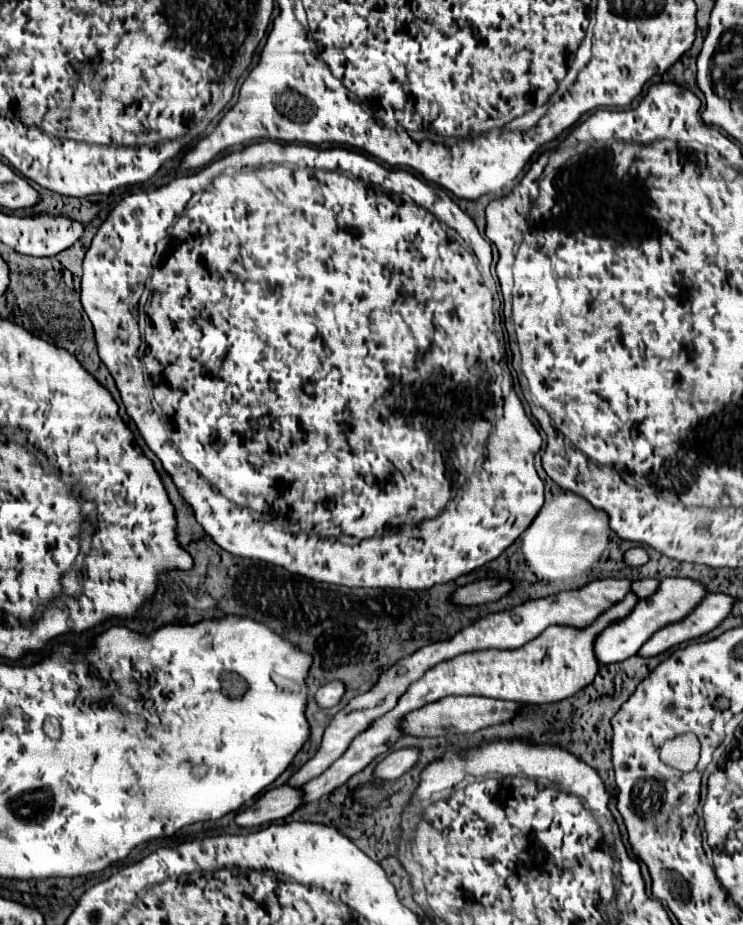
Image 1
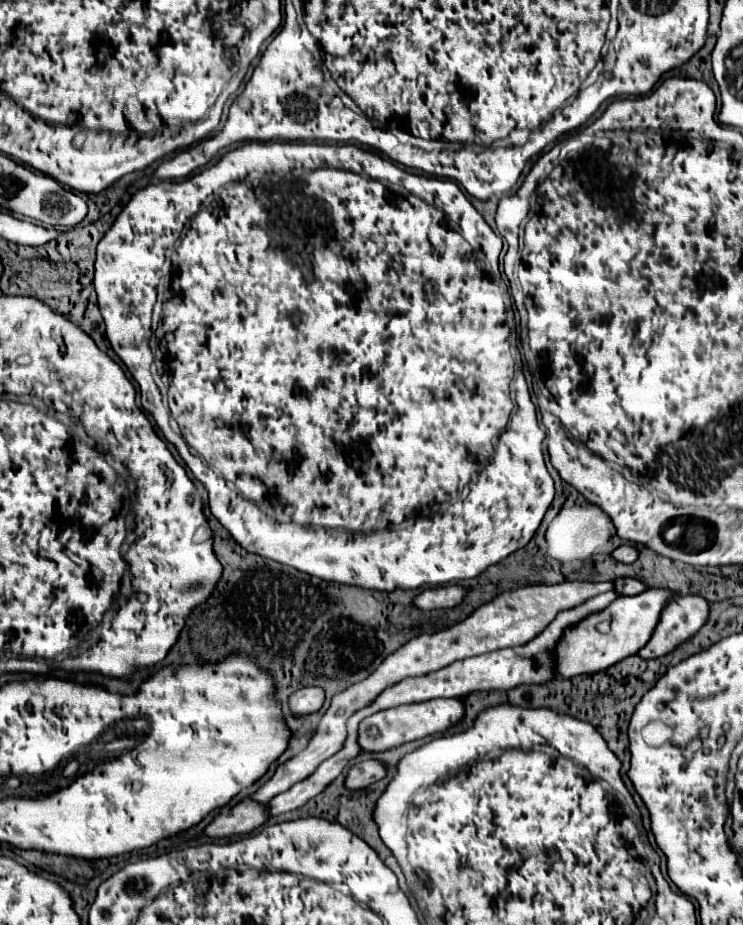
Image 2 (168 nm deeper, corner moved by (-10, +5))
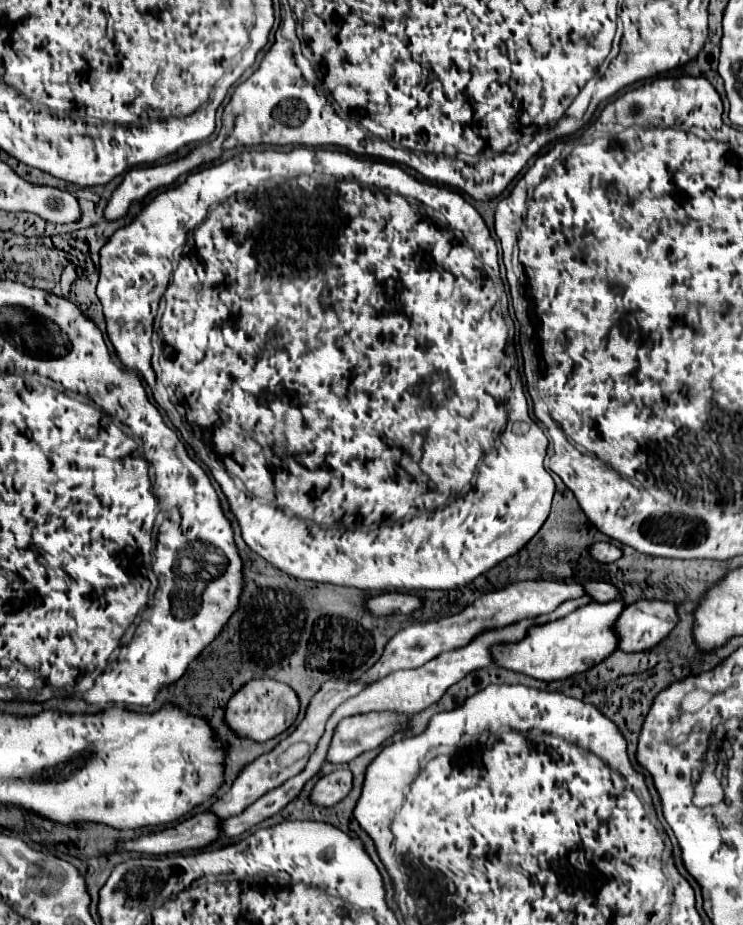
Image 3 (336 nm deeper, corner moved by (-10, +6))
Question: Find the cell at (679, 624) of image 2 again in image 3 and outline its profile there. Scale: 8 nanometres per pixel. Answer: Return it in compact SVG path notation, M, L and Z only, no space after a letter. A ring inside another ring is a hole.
M653 599L631 603L617 621L617 631L621 631L621 651L649 651L667 639L677 623L679 613L673 601Z

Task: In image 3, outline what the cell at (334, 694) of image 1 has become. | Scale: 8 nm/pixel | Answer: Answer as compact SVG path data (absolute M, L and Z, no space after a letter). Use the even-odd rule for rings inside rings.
M253 679L245 687L241 687L227 705L225 719L233 731L241 737L249 737L253 741L267 741L283 731L287 731L299 715L299 697L297 693L273 679Z

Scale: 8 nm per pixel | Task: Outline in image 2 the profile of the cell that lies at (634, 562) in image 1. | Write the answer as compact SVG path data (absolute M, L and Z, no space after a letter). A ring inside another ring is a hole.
M623 544L623 546L615 548L615 550L611 552L611 556L613 556L615 560L619 560L619 562L625 562L625 564L631 564L631 562L635 562L635 560L637 560L639 552L637 552L637 548L635 548L635 546L629 546L629 544Z

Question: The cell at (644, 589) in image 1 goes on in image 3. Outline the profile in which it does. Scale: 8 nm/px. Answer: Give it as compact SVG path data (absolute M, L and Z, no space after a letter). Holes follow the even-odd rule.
M589 581L583 585L587 595L591 595L595 601L601 601L601 603L607 603L607 601L613 601L619 597L619 589L607 581Z

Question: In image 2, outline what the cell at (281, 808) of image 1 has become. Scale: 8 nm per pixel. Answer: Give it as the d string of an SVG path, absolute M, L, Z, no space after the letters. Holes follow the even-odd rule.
M241 800L235 806L221 808L219 814L213 818L213 822L205 826L203 834L209 836L209 838L229 838L229 836L235 836L235 834L247 834L251 830L257 830L267 820L269 818L267 818L267 812L265 812L265 804L253 804L253 800Z

